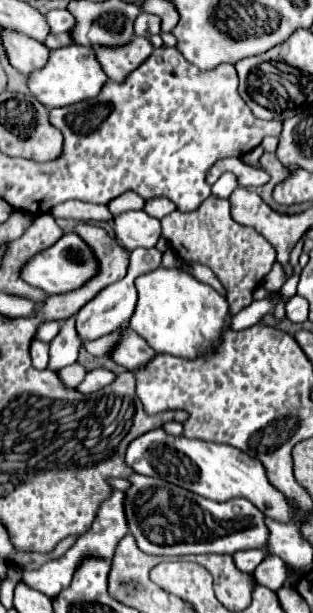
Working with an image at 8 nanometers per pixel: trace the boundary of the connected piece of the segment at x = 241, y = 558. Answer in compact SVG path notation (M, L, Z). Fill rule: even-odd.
M242 550L234 554L234 564L238 570L252 574L254 568L260 564L260 560L264 560L264 552L258 550Z

